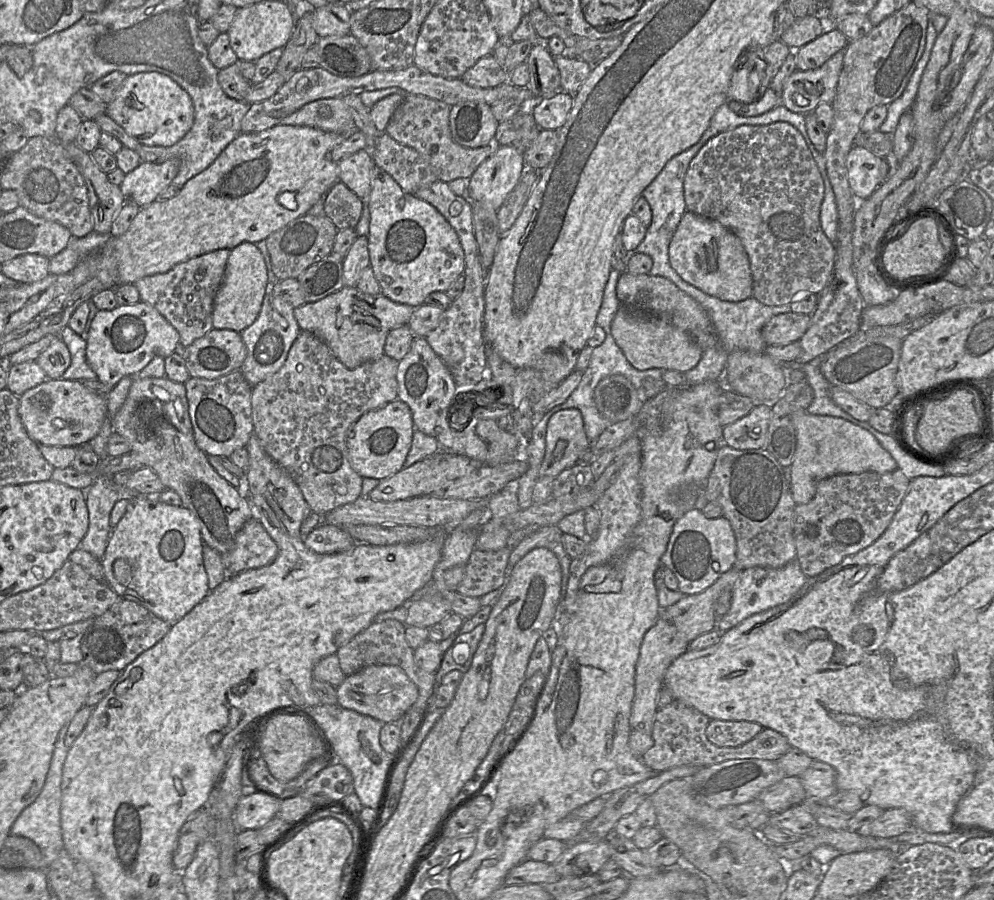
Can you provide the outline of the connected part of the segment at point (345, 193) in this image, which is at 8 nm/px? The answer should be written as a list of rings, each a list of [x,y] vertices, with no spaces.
[[[337,182],[329,190],[324,202],[325,215],[339,231],[355,229],[362,209],[362,200],[342,182]]]

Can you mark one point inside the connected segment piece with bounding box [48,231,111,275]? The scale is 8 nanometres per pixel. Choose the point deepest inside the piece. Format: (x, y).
(77, 248)

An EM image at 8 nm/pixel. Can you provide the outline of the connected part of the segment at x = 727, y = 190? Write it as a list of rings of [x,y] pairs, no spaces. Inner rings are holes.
[[[775,122],[763,126],[742,125],[709,139],[690,162],[684,179],[686,211],[713,219],[731,230],[741,241],[749,258],[753,278],[753,295],[767,306],[789,304],[799,292],[819,294],[829,281],[834,267],[835,246],[824,234],[820,224],[820,207],[824,198],[824,182],[801,133],[787,122]]]

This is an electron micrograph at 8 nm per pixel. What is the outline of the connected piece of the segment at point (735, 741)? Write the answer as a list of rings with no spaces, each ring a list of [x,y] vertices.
[[[712,719],[709,721],[705,735],[718,747],[737,747],[755,737],[763,727],[749,721],[725,721]]]

